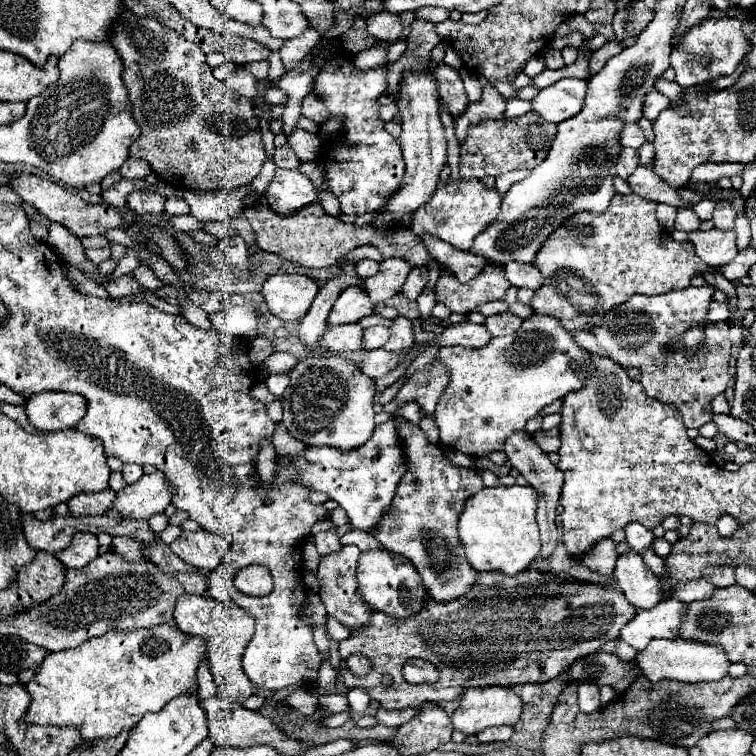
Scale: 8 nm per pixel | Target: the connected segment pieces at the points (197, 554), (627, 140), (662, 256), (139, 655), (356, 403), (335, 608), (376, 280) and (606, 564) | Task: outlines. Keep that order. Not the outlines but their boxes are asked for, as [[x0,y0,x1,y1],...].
[[170,529,228,571],[618,123,646,149],[534,193,718,331],[22,625,206,739],[282,355,376,451],[316,545,370,629],[362,257,410,307],[582,539,616,575]]

